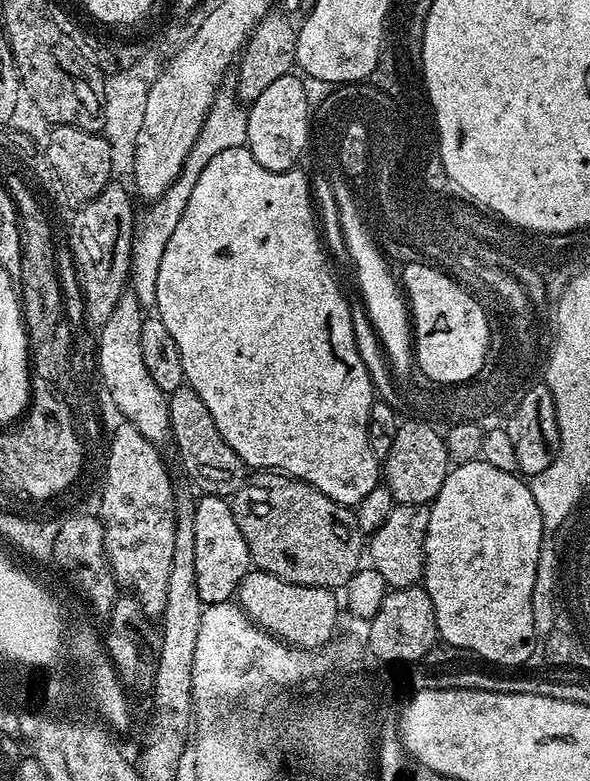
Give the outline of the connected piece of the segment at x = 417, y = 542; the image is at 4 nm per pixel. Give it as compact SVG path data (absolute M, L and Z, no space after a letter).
M393 503L390 515L378 530L371 533L366 544L366 556L371 567L382 574L389 589L415 588L424 574L426 530L430 526L430 507L426 504Z

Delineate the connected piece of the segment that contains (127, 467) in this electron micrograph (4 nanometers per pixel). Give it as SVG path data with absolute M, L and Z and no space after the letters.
M120 422L116 433L110 436L109 448L112 451L112 480L109 480L104 499L98 503L98 515L104 521L104 552L108 556L108 567L115 574L117 585L131 590L142 603L145 616L160 618L166 606L166 586L170 586L170 562L174 562L178 492L172 489L172 476L160 457L161 449L151 444L133 424Z

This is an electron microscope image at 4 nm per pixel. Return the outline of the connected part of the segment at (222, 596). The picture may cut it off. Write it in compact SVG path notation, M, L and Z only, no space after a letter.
M201 495L196 500L194 510L194 574L198 574L198 594L205 606L210 604L227 604L240 591L242 578L250 570L248 543L234 522L231 503L222 496Z

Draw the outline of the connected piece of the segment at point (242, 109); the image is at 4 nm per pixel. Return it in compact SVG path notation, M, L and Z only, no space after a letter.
M225 78L220 84L220 92L208 116L204 119L202 130L190 150L186 154L186 162L182 166L179 178L168 187L168 191L155 197L152 204L139 217L132 233L132 270L130 273L130 290L138 298L145 310L155 309L158 298L158 266L162 266L162 254L166 251L166 242L170 242L170 234L178 226L178 218L182 218L182 210L186 210L186 202L190 202L190 190L202 178L202 170L210 166L210 161L222 150L243 148L248 143L248 108L236 96L236 81Z

